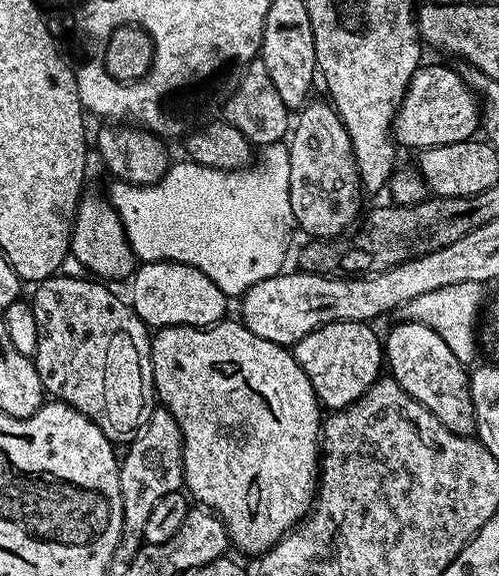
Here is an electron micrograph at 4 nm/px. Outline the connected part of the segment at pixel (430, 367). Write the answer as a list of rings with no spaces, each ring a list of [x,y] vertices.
[[[397,321],[397,324],[383,339],[383,359],[387,371],[419,405],[423,405],[447,429],[456,435],[472,436],[477,430],[475,421],[475,405],[471,401],[469,388],[469,371],[466,364],[451,353],[449,346],[443,342],[443,337],[435,333],[435,329],[427,329],[422,323]]]

